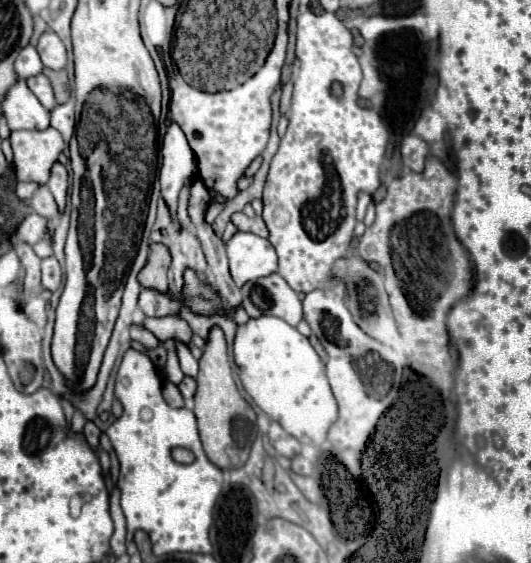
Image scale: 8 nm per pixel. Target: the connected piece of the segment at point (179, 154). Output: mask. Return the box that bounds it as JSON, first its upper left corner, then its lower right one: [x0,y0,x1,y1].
[159,122,195,220]

